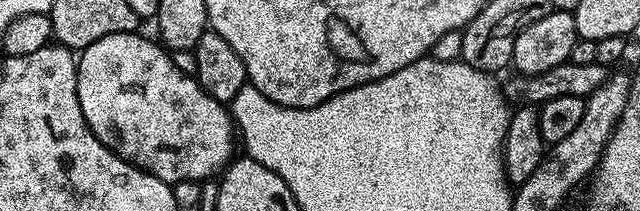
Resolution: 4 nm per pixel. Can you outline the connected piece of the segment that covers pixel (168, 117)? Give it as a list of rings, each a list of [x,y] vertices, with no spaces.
[[[136,31],[134,33],[105,35],[105,39],[97,39],[97,43],[85,47],[78,54],[75,67],[77,71],[77,99],[81,103],[85,123],[91,128],[93,135],[97,135],[97,139],[101,144],[112,149],[120,159],[128,161],[130,165],[135,165],[138,169],[143,169],[157,179],[161,179],[166,185],[176,185],[178,181],[197,181],[202,183],[214,178],[232,160],[231,148],[237,145],[237,133],[233,128],[228,106],[207,94],[190,72],[182,73],[175,66],[174,59],[171,58],[174,56],[158,40],[155,40],[156,42],[150,41],[149,38],[142,37],[141,34],[142,32]]]

